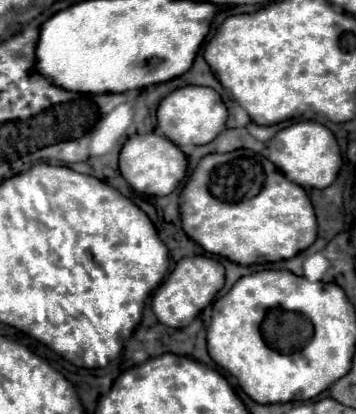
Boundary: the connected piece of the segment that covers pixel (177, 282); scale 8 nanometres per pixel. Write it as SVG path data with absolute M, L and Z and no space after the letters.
M204 255L184 257L176 263L172 273L154 291L152 311L156 313L160 323L174 327L174 329L182 329L182 327L190 325L190 321L194 321L196 315L214 301L214 297L222 289L222 285L224 285L224 267L220 261L216 261L212 257L204 257Z

